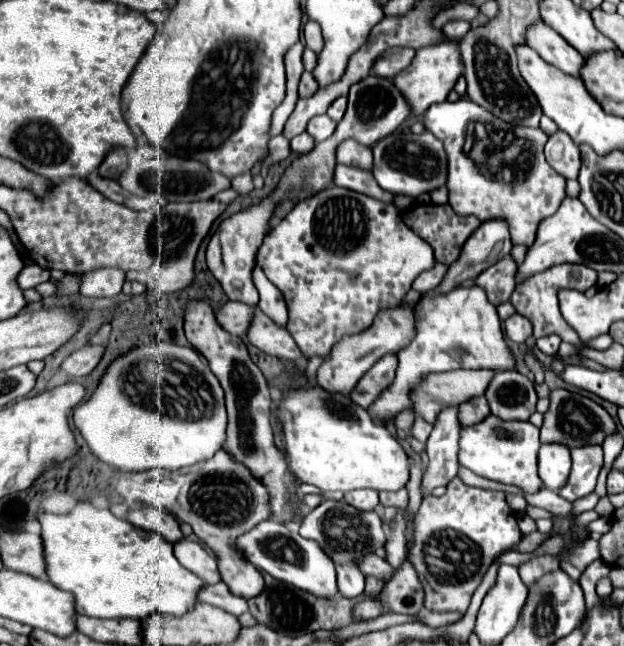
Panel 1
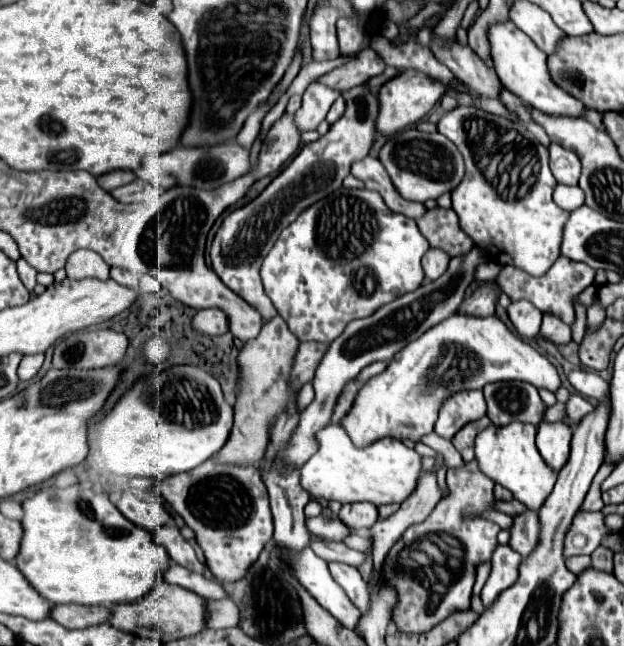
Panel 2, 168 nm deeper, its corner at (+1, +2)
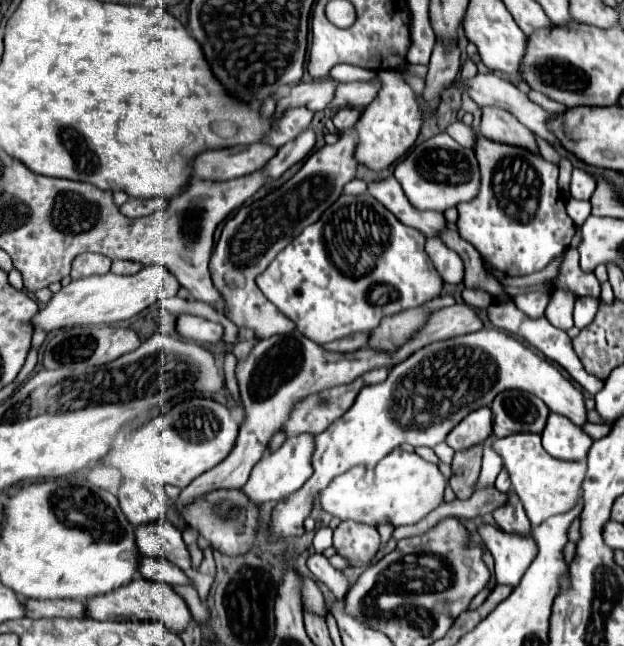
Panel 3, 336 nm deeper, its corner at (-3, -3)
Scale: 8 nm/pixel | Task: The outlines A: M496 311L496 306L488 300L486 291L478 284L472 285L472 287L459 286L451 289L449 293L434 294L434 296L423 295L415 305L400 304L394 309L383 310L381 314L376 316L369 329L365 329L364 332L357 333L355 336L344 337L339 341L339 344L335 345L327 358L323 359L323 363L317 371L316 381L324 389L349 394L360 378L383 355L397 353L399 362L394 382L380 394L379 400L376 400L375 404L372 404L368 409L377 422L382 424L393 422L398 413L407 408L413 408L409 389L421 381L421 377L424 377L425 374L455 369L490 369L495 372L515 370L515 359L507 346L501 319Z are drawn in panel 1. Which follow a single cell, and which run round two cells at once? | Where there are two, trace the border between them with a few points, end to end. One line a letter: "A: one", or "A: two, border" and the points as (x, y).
A: two, border (414, 305), (413, 336), (397, 353)

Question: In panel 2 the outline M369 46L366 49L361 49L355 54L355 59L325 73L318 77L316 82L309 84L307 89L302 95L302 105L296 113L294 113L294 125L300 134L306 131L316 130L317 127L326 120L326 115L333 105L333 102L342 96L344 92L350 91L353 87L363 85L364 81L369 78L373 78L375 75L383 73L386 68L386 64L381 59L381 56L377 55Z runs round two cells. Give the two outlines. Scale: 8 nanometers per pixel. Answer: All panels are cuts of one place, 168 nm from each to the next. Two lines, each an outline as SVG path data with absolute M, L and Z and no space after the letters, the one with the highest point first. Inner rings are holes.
M369 46L366 49L361 49L355 54L353 61L349 61L345 65L341 65L341 67L321 75L316 82L329 87L331 90L340 91L342 95L353 87L363 85L364 81L383 73L386 68L381 56L375 52Z
M312 82L302 95L302 105L294 113L294 125L300 134L316 130L326 120L333 102L342 96L337 90L331 90L318 82Z

